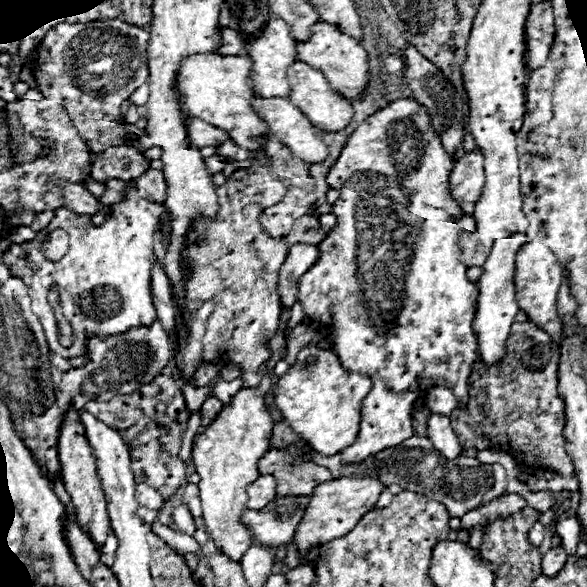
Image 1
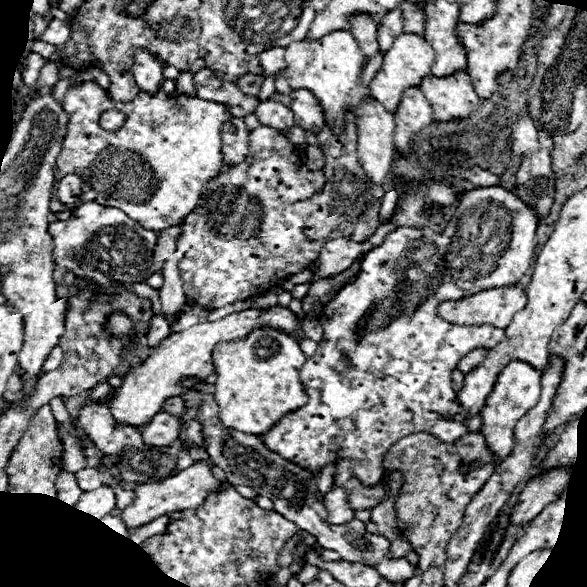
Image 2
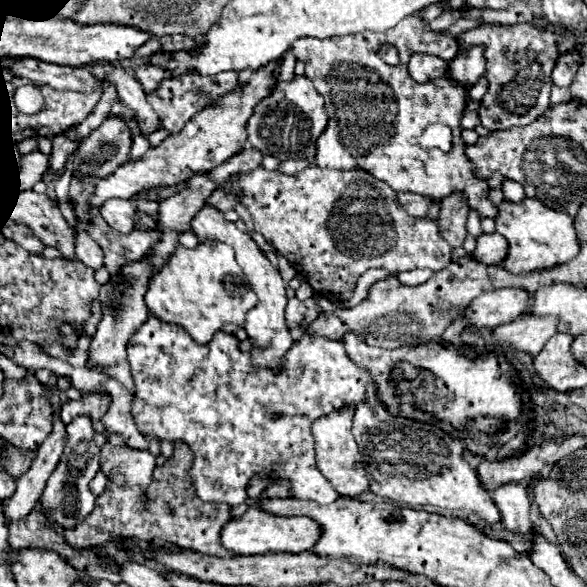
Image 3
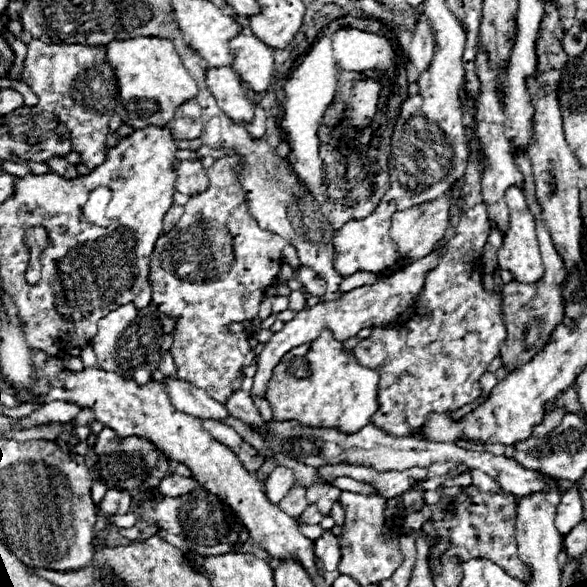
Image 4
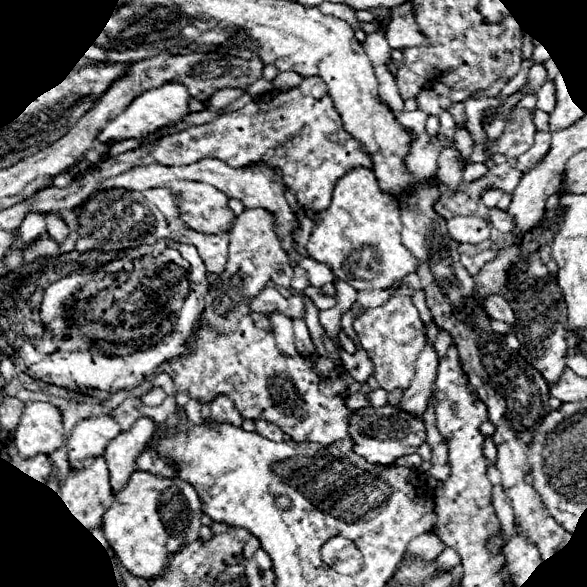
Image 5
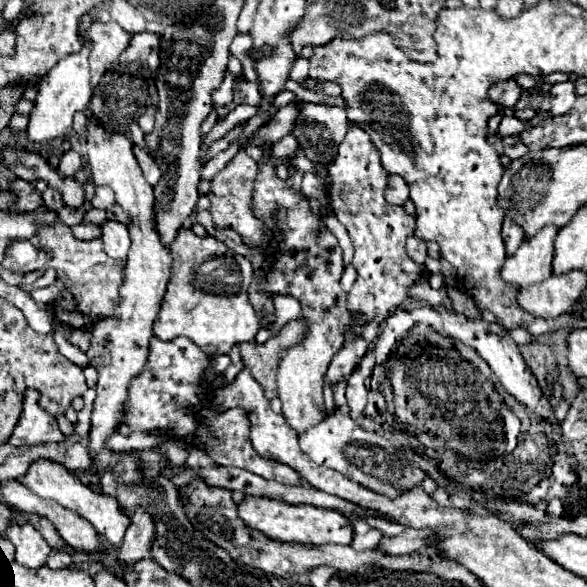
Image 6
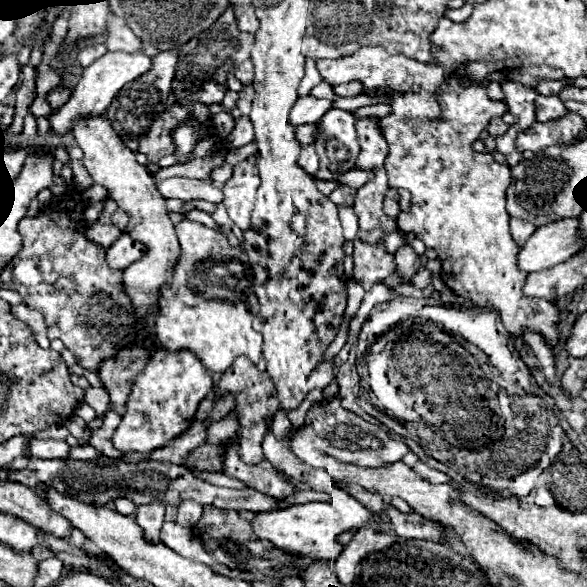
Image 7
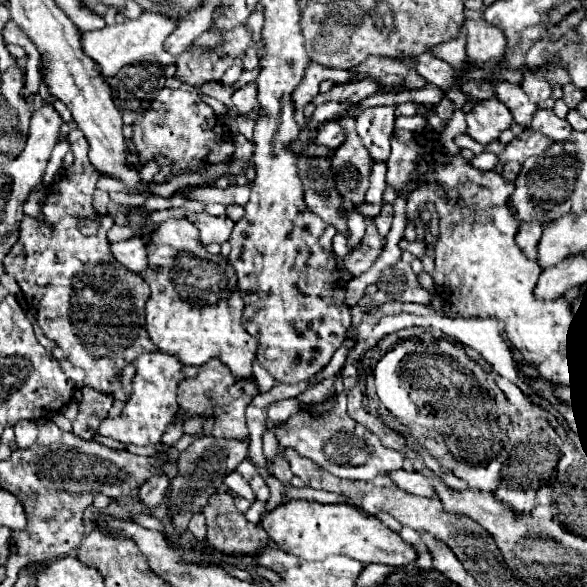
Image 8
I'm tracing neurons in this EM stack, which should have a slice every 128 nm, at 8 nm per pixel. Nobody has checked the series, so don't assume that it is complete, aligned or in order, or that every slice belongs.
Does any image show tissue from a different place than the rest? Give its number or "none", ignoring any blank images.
none

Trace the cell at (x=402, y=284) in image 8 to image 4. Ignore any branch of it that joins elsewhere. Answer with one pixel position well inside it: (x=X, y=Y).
(x=193, y=178)

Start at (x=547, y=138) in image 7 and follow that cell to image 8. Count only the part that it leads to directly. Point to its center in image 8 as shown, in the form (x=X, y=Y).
(x=522, y=148)

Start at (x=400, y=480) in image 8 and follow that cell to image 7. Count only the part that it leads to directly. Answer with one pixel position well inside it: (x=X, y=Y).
(x=434, y=476)

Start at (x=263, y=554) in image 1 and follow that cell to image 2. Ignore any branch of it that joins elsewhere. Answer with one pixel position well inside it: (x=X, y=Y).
(x=90, y=507)

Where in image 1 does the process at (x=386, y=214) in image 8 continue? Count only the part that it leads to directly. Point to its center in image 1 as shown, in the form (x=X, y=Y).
(x=152, y=185)

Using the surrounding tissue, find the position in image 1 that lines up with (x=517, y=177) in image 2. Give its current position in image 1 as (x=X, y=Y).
(x=406, y=80)

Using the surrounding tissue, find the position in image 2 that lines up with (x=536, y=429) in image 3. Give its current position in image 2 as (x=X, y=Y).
(x=498, y=123)

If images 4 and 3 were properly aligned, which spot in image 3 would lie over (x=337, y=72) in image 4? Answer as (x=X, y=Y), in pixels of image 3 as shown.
(x=501, y=401)

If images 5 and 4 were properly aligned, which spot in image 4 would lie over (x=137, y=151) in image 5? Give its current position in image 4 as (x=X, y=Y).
(x=483, y=204)

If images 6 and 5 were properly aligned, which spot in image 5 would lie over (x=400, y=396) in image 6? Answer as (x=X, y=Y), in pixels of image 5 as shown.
(x=155, y=283)

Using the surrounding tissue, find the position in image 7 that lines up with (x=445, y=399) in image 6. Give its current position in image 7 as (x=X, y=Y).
(x=432, y=384)

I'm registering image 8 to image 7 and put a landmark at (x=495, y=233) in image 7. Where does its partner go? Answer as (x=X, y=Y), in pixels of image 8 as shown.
(x=495, y=244)

